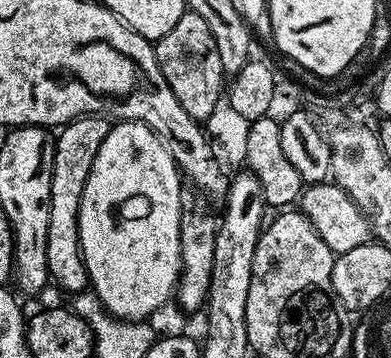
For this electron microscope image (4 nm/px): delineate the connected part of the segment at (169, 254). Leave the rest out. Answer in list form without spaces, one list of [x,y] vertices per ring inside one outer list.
[[[122,120],[116,121],[111,127],[109,136],[105,136],[105,144],[101,144],[101,152],[97,152],[97,160],[93,160],[93,168],[89,172],[89,180],[85,180],[85,192],[81,196],[81,212],[79,213],[79,235],[81,236],[81,252],[85,260],[85,268],[87,269],[87,281],[90,289],[94,290],[96,296],[101,300],[101,304],[105,307],[111,315],[115,318],[122,318],[124,322],[142,322],[150,319],[150,314],[155,314],[168,301],[172,301],[175,293],[175,286],[179,283],[179,273],[181,272],[181,236],[179,235],[179,187],[181,185],[181,171],[176,166],[173,156],[169,156],[169,152],[165,148],[165,144],[158,138],[153,131],[145,125],[144,122],[124,122]]]

